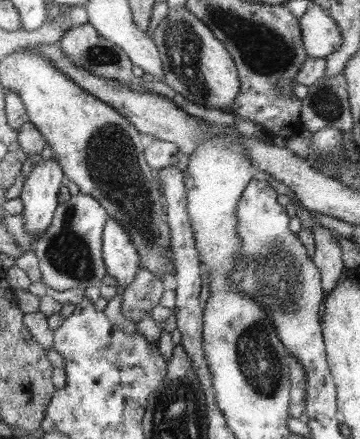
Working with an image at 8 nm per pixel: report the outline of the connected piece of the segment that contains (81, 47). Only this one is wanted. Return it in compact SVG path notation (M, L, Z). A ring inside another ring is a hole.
M88 23L67 31L59 45L75 65L89 69L92 73L120 82L136 79L132 74L134 64L124 54L124 50L99 35Z

